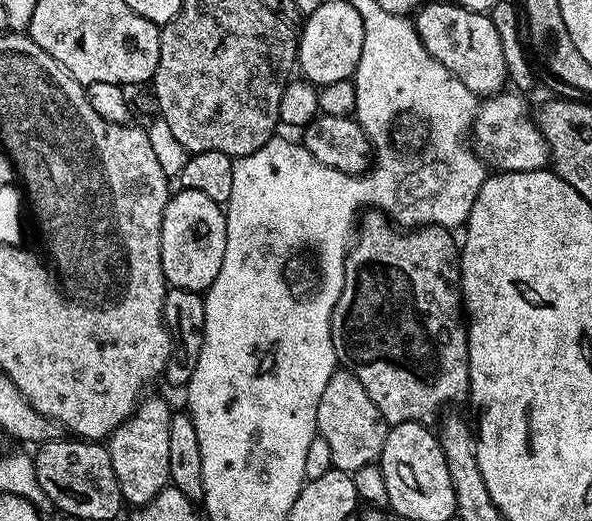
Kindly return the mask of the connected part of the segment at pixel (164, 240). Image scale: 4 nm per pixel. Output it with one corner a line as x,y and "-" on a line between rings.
179,188
168,199
161,222
161,266
172,288
184,288
200,294
217,278
225,258
227,214
224,205
201,194
201,190

